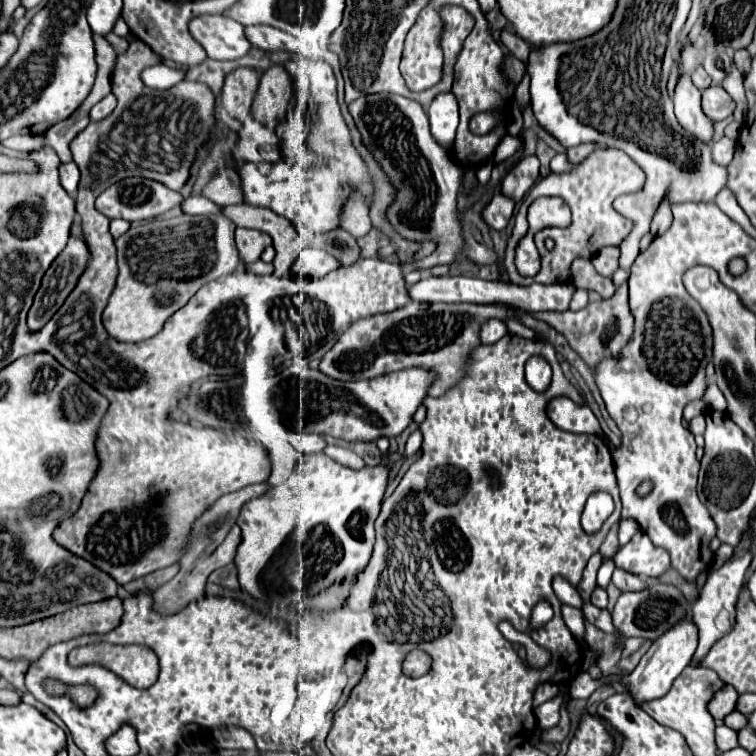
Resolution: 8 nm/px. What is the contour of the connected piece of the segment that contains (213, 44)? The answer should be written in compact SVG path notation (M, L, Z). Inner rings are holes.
M222 15L192 19L190 33L206 49L210 59L240 59L252 47L244 35L244 27Z

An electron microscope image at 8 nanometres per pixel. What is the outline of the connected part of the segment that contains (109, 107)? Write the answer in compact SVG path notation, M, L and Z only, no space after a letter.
M110 93L110 95L106 95L100 103L96 103L96 105L92 107L92 111L90 111L90 119L92 119L92 121L106 119L106 117L114 111L114 107L116 107L116 97Z

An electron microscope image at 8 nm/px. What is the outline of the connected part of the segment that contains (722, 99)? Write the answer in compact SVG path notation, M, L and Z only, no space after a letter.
M712 85L708 89L704 89L702 93L702 109L704 113L712 119L712 121L722 121L728 119L734 111L736 103L734 99L724 91L724 87L720 85Z

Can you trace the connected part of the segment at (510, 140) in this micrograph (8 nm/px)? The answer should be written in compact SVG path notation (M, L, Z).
M507 134L500 142L500 145L498 145L496 148L496 151L493 155L494 163L499 164L512 157L522 144L523 143L519 138Z

